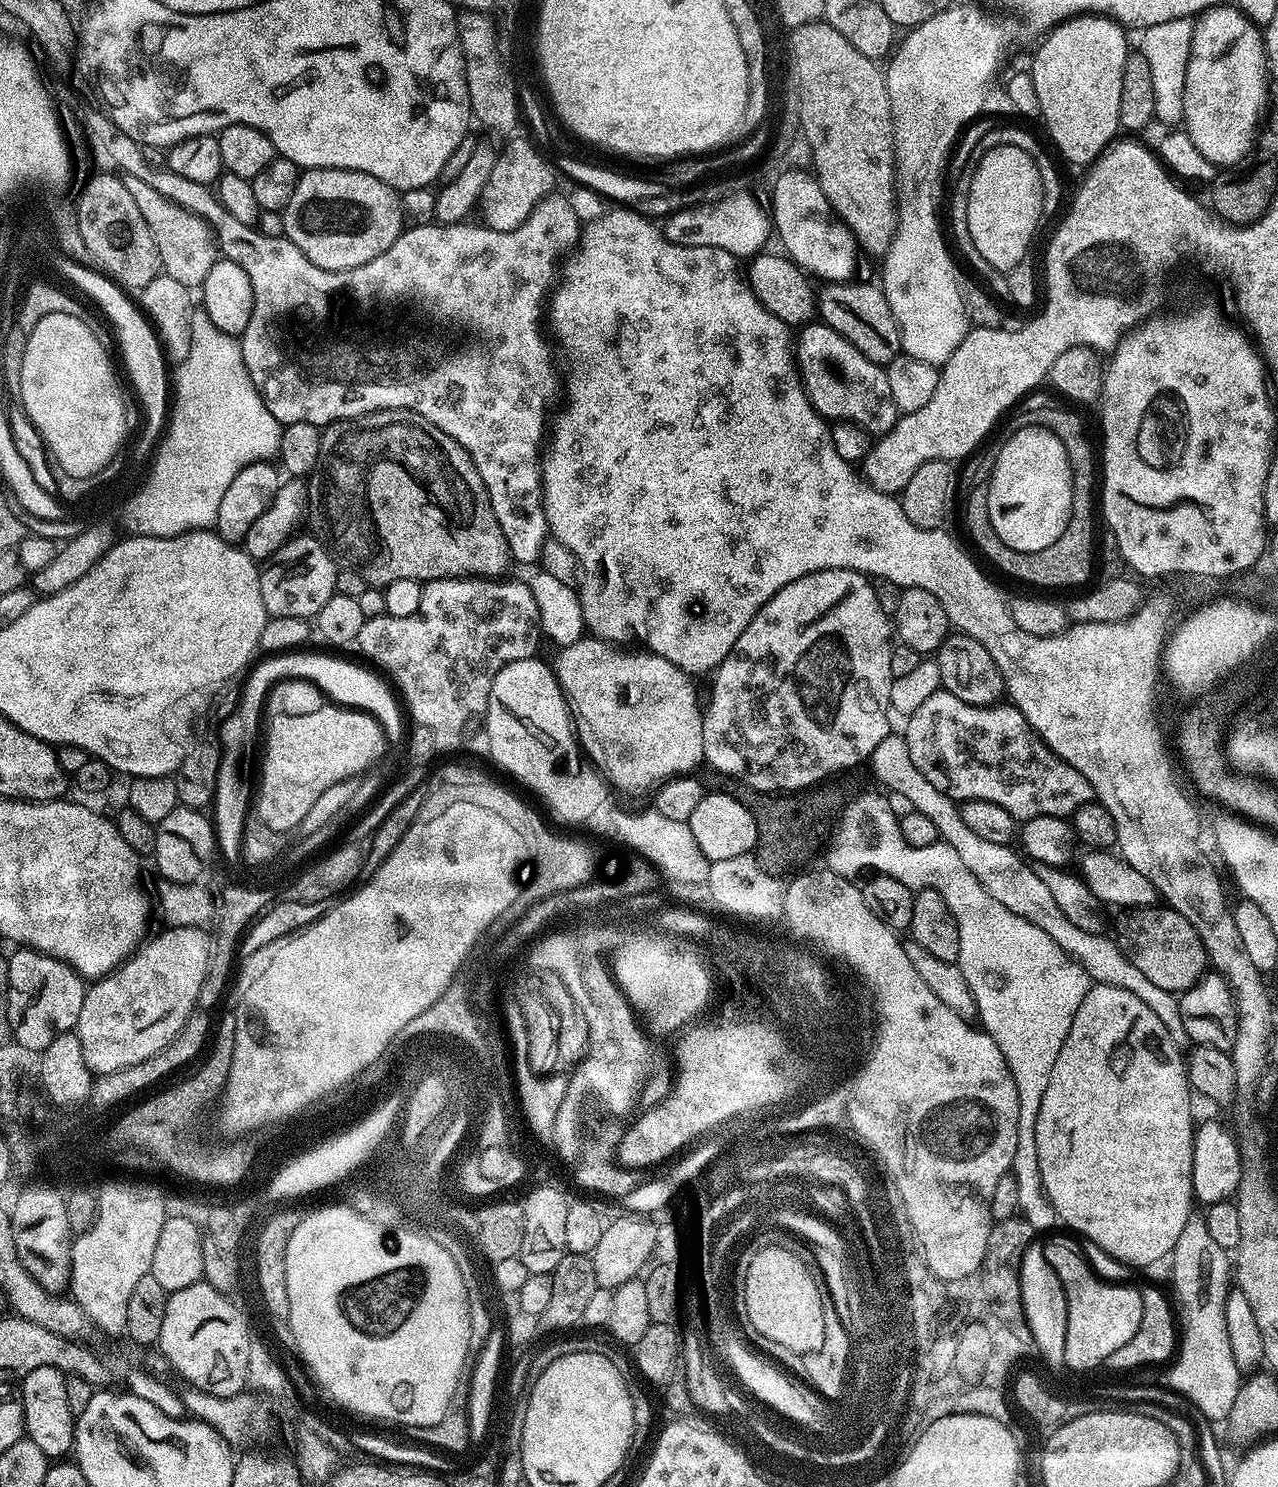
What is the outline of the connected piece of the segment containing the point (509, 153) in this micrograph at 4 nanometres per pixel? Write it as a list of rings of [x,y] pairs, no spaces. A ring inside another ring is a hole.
[[[528,138],[510,141],[504,152],[502,148],[494,162],[494,170],[490,170],[490,179],[486,181],[478,203],[478,216],[480,212],[479,219],[483,227],[499,232],[514,230],[532,212],[532,207],[553,191],[553,165],[548,165],[540,157],[540,153],[541,149]]]

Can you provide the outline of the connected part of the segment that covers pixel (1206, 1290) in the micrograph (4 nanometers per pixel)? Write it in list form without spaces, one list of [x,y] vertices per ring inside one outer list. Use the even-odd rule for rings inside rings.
[[[1193,1214],[1188,1217],[1186,1226],[1182,1226],[1182,1234],[1178,1234],[1170,1263],[1172,1288],[1176,1291],[1175,1303],[1178,1305],[1178,1324],[1182,1331],[1178,1336],[1178,1355],[1168,1372],[1167,1387],[1194,1402],[1194,1406],[1198,1406],[1208,1420],[1224,1422],[1242,1383],[1242,1373],[1238,1366],[1234,1366],[1234,1354],[1230,1354],[1230,1338],[1226,1338],[1229,1253],[1218,1246],[1214,1238],[1210,1238],[1203,1215]]]

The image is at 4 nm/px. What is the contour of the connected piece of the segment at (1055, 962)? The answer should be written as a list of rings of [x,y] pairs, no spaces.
[[[861,791],[855,803],[845,806],[845,811],[847,815],[836,836],[835,847],[826,855],[827,871],[856,878],[863,868],[873,868],[873,873],[894,878],[907,888],[933,888],[946,898],[946,906],[954,914],[960,943],[956,964],[973,992],[979,1023],[994,1038],[998,1050],[1002,1050],[1002,1058],[1006,1058],[1006,1066],[1010,1066],[1014,1078],[1014,1090],[1018,1090],[1018,1146],[1014,1149],[1010,1174],[1018,1182],[1019,1215],[1042,1234],[1058,1224],[1058,1217],[1042,1186],[1034,1126],[1046,1086],[1050,1086],[1054,1061],[1062,1050],[1062,1042],[1066,1042],[1066,1034],[1070,1034],[1070,1022],[1088,993],[1088,976],[1046,930],[1038,930],[1038,926],[990,898],[950,845],[937,842],[921,848],[910,846],[902,838],[898,812],[886,797]]]

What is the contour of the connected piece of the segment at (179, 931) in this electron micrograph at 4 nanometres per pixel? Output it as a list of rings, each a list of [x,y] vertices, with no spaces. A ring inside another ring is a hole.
[[[165,927],[163,931],[133,952],[116,971],[97,979],[93,983],[96,985],[93,988],[91,985],[85,991],[82,1014],[78,1014],[74,1031],[78,1042],[82,1042],[82,1058],[94,1074],[122,1070],[126,1066],[146,1062],[146,1058],[158,1054],[180,1033],[188,1021],[188,1015],[196,1007],[196,999],[206,978],[210,953],[209,933],[202,928]]]

